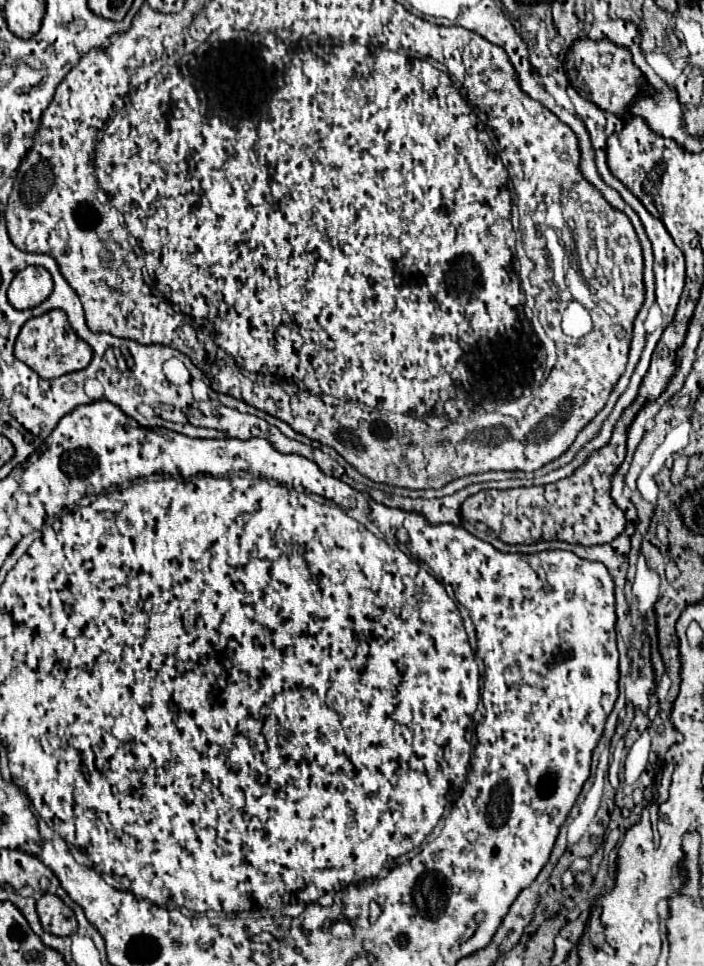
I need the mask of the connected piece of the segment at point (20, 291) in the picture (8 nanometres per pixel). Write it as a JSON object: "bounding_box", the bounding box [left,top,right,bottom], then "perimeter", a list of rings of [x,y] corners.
{"bounding_box":[8,267,52,309],"perimeter":[[[26,267],[20,271],[10,287],[8,287],[8,301],[14,309],[34,309],[48,299],[52,293],[52,277],[44,267]]]}

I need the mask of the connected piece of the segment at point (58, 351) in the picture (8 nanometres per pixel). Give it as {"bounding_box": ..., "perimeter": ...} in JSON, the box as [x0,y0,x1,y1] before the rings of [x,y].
{"bounding_box":[14,309,92,379],"perimeter":[[[54,309],[24,323],[14,345],[14,355],[28,367],[32,367],[42,379],[56,379],[60,375],[86,369],[92,359],[92,347],[76,335],[76,331],[68,323],[66,313]]]}

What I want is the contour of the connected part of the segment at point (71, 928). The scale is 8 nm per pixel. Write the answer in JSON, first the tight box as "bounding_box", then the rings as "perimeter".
{"bounding_box":[36,895,78,935],"perimeter":[[[42,895],[36,903],[36,909],[44,931],[54,935],[76,933],[78,927],[76,915],[70,907],[66,907],[66,903],[62,903],[62,899],[58,899],[58,895]]]}

